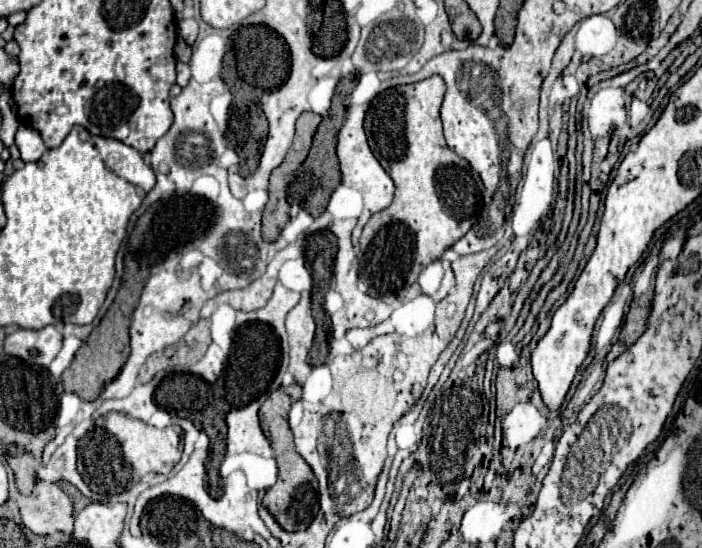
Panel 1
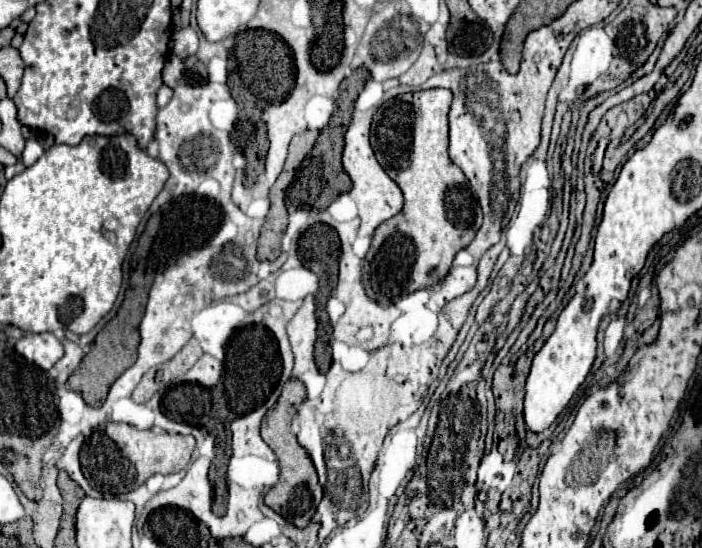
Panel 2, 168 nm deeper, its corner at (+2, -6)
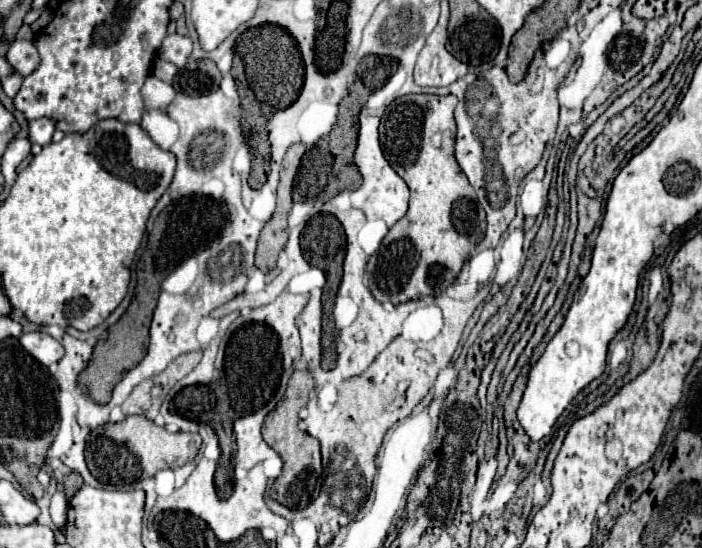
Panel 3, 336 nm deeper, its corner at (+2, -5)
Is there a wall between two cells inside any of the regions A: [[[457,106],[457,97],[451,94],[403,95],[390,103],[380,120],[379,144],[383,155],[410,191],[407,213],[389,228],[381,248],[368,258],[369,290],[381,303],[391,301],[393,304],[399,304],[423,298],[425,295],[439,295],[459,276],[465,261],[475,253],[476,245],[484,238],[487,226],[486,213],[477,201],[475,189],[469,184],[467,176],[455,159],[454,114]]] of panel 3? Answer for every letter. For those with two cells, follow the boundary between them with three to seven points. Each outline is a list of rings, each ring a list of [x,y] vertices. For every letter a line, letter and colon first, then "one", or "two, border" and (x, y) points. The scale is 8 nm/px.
A: one

